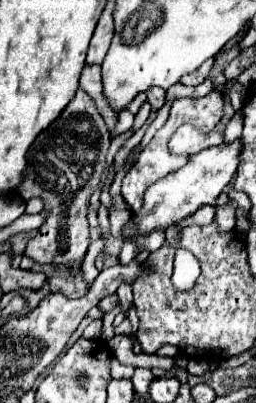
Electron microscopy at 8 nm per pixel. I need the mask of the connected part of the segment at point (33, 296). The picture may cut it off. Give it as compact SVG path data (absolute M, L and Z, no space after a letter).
M45 285L41 291L19 291L21 293L21 297L27 301L27 309L35 309L37 305L39 305L39 301L43 299L43 297L47 297L49 295L49 285Z

